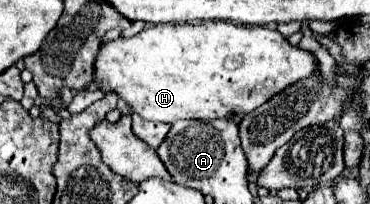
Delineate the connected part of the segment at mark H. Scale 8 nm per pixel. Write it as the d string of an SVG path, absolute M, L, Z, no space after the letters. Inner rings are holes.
M201 22L201 24L157 24L145 28L131 38L115 38L101 44L95 58L95 84L103 92L115 92L127 106L143 120L167 122L175 120L215 120L231 118L243 120L259 104L275 92L295 84L295 80L311 76L317 70L317 62L311 52L291 46L273 28L251 28L227 22Z

